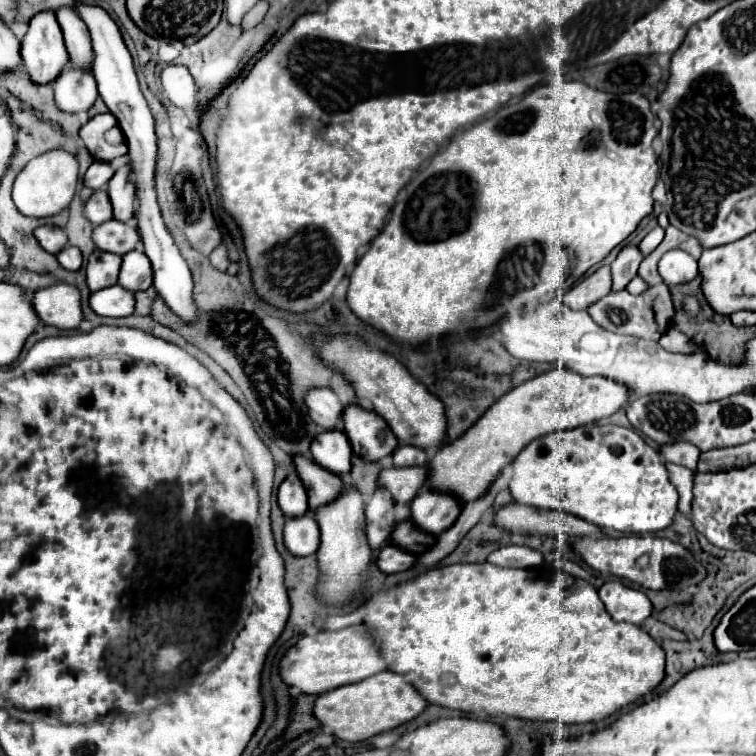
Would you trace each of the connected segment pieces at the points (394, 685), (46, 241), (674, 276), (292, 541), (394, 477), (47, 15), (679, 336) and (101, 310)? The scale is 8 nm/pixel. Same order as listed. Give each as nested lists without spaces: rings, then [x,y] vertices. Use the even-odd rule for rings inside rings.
[[[381,671],[363,681],[343,685],[329,693],[323,693],[315,701],[313,715],[323,725],[329,725],[333,729],[335,737],[349,741],[349,743],[359,743],[377,733],[391,731],[391,729],[415,719],[419,713],[423,713],[425,707],[427,707],[427,701],[417,691],[413,691],[413,687],[409,683],[405,683],[401,675],[391,673],[391,671]]]
[[[43,225],[43,227],[35,229],[35,237],[37,237],[39,245],[51,255],[57,255],[67,245],[67,233],[59,227]]]
[[[671,249],[659,259],[659,275],[663,277],[663,283],[673,287],[673,285],[683,285],[693,281],[699,271],[697,271],[697,259],[693,259],[689,253],[681,249]]]
[[[311,515],[287,519],[285,529],[283,529],[283,539],[285,539],[285,547],[293,555],[297,555],[297,557],[313,555],[319,549],[317,521],[313,521]]]
[[[405,467],[405,469],[383,469],[379,475],[379,485],[385,487],[397,503],[409,503],[419,489],[425,487],[425,471],[429,467]]]
[[[41,11],[29,21],[29,31],[21,41],[21,57],[35,83],[51,83],[69,63],[61,27],[53,11]]]
[[[669,329],[661,339],[659,345],[669,353],[693,353],[695,345],[677,329]]]
[[[113,285],[91,293],[89,307],[101,317],[127,317],[133,315],[135,297],[131,291],[125,291],[121,285]]]

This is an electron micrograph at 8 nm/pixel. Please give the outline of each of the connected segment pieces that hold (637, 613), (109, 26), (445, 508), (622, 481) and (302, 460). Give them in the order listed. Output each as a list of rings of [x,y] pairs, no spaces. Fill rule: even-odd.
[[[607,581],[599,589],[599,597],[605,603],[607,613],[615,621],[627,621],[633,625],[641,625],[651,613],[653,605],[649,597],[633,587],[627,587],[623,581]]]
[[[75,1],[75,9],[79,17],[85,21],[91,33],[93,41],[93,73],[97,79],[99,95],[103,97],[109,111],[117,117],[121,131],[125,133],[125,141],[129,147],[129,163],[133,167],[133,181],[135,181],[135,221],[137,221],[137,233],[143,243],[143,251],[149,257],[153,265],[153,283],[157,293],[163,297],[163,301],[187,323],[195,321],[195,305],[191,299],[193,281],[191,271],[185,263],[185,259],[179,253],[179,247],[175,245],[173,235],[169,233],[159,203],[157,203],[157,191],[155,191],[155,161],[157,161],[157,137],[155,137],[155,121],[149,111],[149,105],[141,93],[139,79],[133,69],[133,59],[121,39],[119,27],[109,17],[109,13],[99,5],[87,5],[81,1]]]
[[[421,491],[411,501],[413,521],[427,533],[439,535],[441,531],[449,529],[463,509],[461,499],[455,495],[447,495],[443,491]]]
[[[583,425],[583,427],[575,427],[575,429],[567,429],[567,431],[555,431],[555,433],[549,433],[549,435],[543,435],[539,439],[535,439],[533,443],[529,443],[517,459],[513,459],[513,477],[509,481],[509,493],[513,497],[513,501],[521,503],[521,505],[531,505],[531,507],[537,507],[537,509],[557,509],[557,511],[565,511],[565,513],[571,513],[575,517],[581,517],[585,519],[587,523],[593,523],[601,529],[615,529],[615,531],[621,531],[621,533],[655,533],[655,531],[661,531],[665,527],[669,527],[673,523],[673,517],[677,513],[677,491],[675,487],[671,485],[669,481],[669,473],[665,469],[665,463],[661,459],[661,455],[649,447],[633,429],[625,429],[625,427],[619,427],[619,425]]]
[[[293,455],[293,465],[307,489],[311,509],[333,501],[343,491],[343,481],[335,473],[329,473],[327,469],[317,465],[313,459],[307,459],[303,455]]]

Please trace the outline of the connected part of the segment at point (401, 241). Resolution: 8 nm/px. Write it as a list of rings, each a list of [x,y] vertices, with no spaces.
[[[557,79],[557,81],[551,81],[551,83],[547,83],[547,85],[541,85],[541,87],[533,89],[529,95],[525,95],[525,97],[523,97],[521,101],[517,101],[517,103],[523,103],[523,105],[507,105],[507,107],[501,107],[501,109],[497,109],[491,117],[487,117],[485,121],[481,121],[481,123],[477,123],[475,127],[471,127],[471,129],[463,131],[461,135],[453,137],[453,141],[447,145],[447,149],[441,151],[441,153],[437,153],[437,155],[431,159],[431,163],[429,163],[413,181],[407,183],[407,187],[405,187],[405,189],[407,189],[407,197],[405,197],[403,201],[397,201],[397,203],[393,205],[389,223],[383,227],[383,231],[381,231],[381,233],[377,235],[377,239],[371,243],[369,251],[357,261],[357,267],[355,267],[353,273],[351,273],[351,283],[349,283],[349,291],[347,291],[347,303],[349,303],[349,307],[353,309],[353,313],[355,313],[359,319],[363,319],[365,323],[373,325],[375,329],[383,331],[383,333],[387,333],[389,337],[395,337],[395,339],[401,341],[401,343],[413,343],[413,345],[423,343],[423,341],[429,341],[431,337],[439,337],[439,335],[445,335],[445,333],[459,333],[459,335],[461,335],[461,333],[467,333],[467,331],[471,331],[471,329],[483,329],[483,327],[493,325],[495,321],[499,321],[499,319],[501,319],[505,313],[509,313],[509,311],[527,309],[527,307],[531,307],[531,305],[535,305],[535,303],[541,303],[541,301],[547,301],[547,299],[555,297],[557,291],[563,289],[565,283],[567,283],[567,271],[571,271],[573,281],[577,281],[577,279],[579,279],[581,275],[585,275],[595,263],[603,261],[613,247],[617,247],[621,241],[625,241],[625,239],[637,229],[637,225],[641,223],[641,219],[647,217],[647,215],[653,211],[651,191],[653,191],[655,181],[657,181],[659,165],[657,165],[657,155],[655,155],[655,151],[653,151],[653,147],[651,147],[651,141],[655,139],[657,129],[655,129],[655,115],[651,113],[649,101],[647,101],[645,95],[641,95],[641,93],[609,95],[609,93],[605,93],[605,91],[597,91],[597,89],[593,89],[593,87],[585,85],[585,83],[579,83],[579,81],[563,81],[563,79]]]

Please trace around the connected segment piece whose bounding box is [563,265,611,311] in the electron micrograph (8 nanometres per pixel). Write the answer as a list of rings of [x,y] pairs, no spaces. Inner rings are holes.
[[[605,265],[597,269],[593,275],[585,277],[571,291],[567,291],[563,295],[563,303],[577,311],[585,311],[591,303],[597,303],[597,299],[603,299],[609,291],[611,291],[611,273],[609,265]]]

